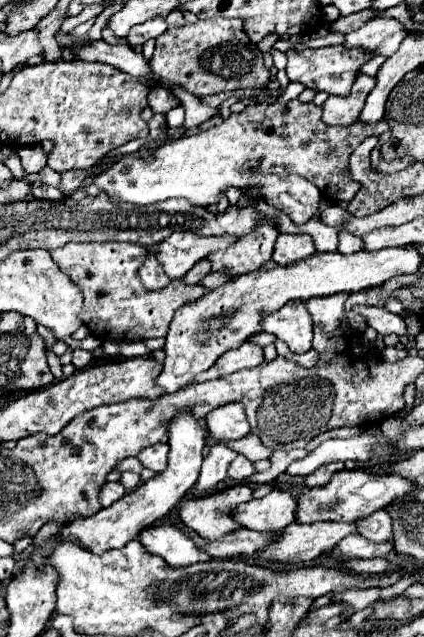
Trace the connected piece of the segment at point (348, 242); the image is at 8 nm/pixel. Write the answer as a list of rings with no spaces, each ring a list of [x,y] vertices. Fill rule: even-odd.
[[[339,232],[339,252],[351,254],[351,252],[357,252],[357,250],[363,250],[361,248],[361,238],[357,238],[353,234],[347,234],[347,232]]]

